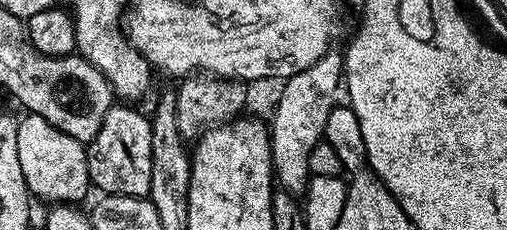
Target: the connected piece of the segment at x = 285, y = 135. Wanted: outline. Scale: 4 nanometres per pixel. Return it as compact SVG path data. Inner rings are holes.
M330 49L316 64L296 72L296 76L281 83L282 95L274 106L274 119L269 119L270 159L274 176L281 189L295 196L305 195L312 177L308 168L308 155L318 142L323 141L328 124L328 112L336 105L337 94L344 82L344 58L337 49Z

